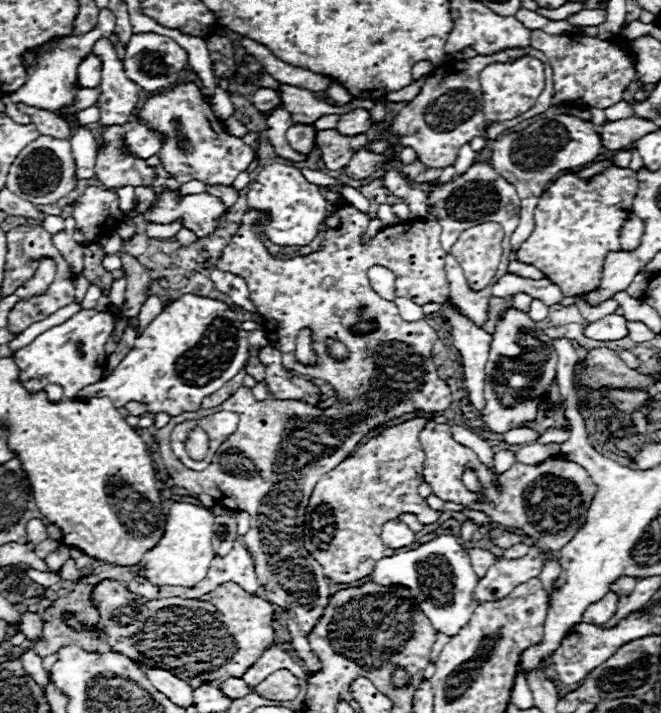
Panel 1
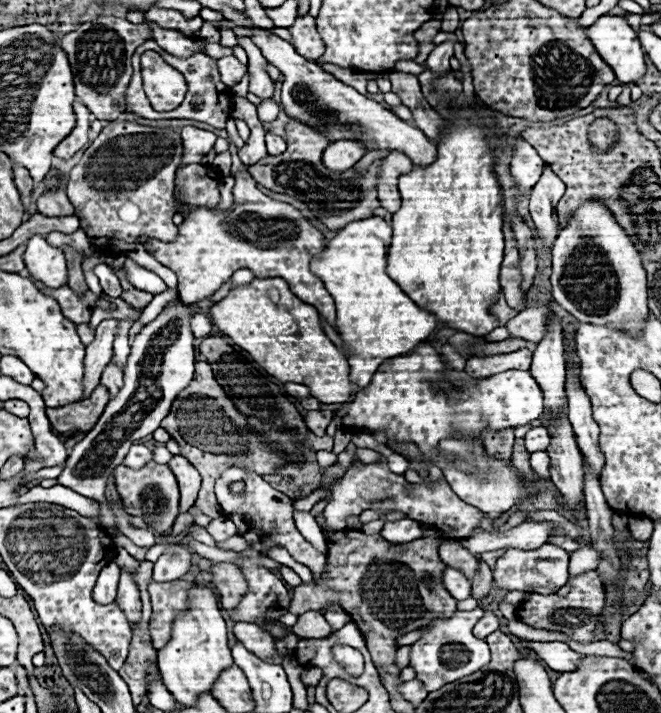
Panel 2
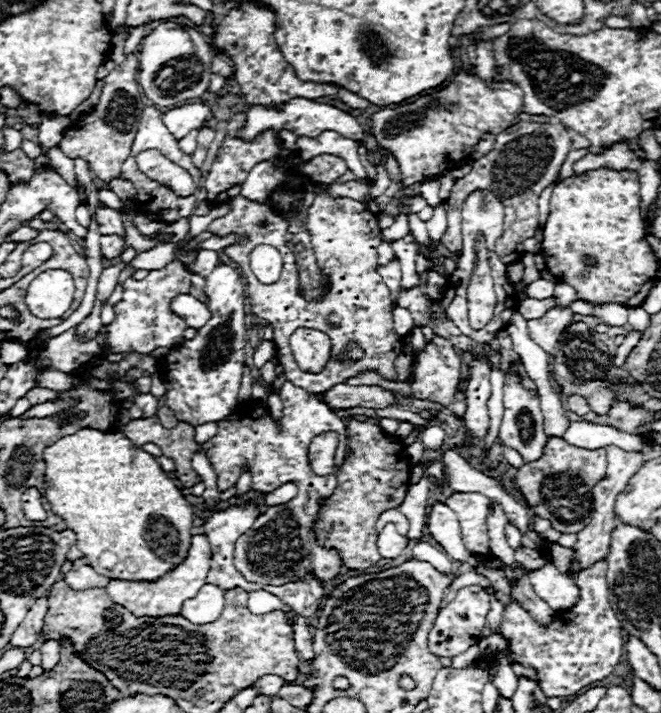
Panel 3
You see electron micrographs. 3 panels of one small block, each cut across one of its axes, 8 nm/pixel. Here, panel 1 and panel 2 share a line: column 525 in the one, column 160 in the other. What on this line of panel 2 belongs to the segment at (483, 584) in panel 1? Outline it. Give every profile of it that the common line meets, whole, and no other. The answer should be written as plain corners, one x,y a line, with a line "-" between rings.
174,546
154,562
154,580
170,582
180,580
190,570
192,552
184,546

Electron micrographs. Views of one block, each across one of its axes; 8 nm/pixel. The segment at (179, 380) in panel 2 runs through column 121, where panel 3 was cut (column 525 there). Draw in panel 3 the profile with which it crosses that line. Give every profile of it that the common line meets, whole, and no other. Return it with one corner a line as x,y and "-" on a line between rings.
514,376
506,378
506,386
504,386
504,418
502,418
502,426
500,426
500,442
504,446
514,448
522,460
526,464
538,460
544,454
544,446
546,446
546,434
544,434
544,416
540,410
540,400
538,396
532,396
522,384
518,384
518,380

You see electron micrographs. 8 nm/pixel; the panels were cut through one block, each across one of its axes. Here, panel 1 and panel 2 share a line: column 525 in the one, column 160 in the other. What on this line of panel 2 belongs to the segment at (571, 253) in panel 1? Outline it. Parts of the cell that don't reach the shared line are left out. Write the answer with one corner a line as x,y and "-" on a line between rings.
248,172
234,174
234,178
232,210
218,212
210,208
192,208
184,214
174,244
148,240
154,258
178,274
180,300
186,300
186,304
200,302
212,296
236,270
250,268
256,278
284,278
300,300
316,306
322,318
336,328
334,300
324,288
324,282
310,270
310,260
326,250
324,234
292,204
262,194

